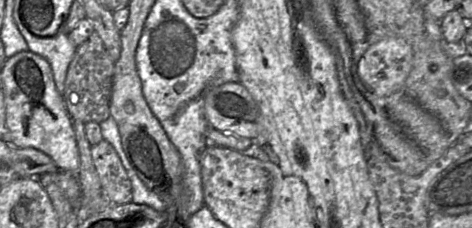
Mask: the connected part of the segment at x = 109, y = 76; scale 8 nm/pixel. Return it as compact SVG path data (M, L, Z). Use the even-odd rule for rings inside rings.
M95 31L77 47L67 70L62 94L72 119L83 123L89 121L101 123L110 116L114 64Z

